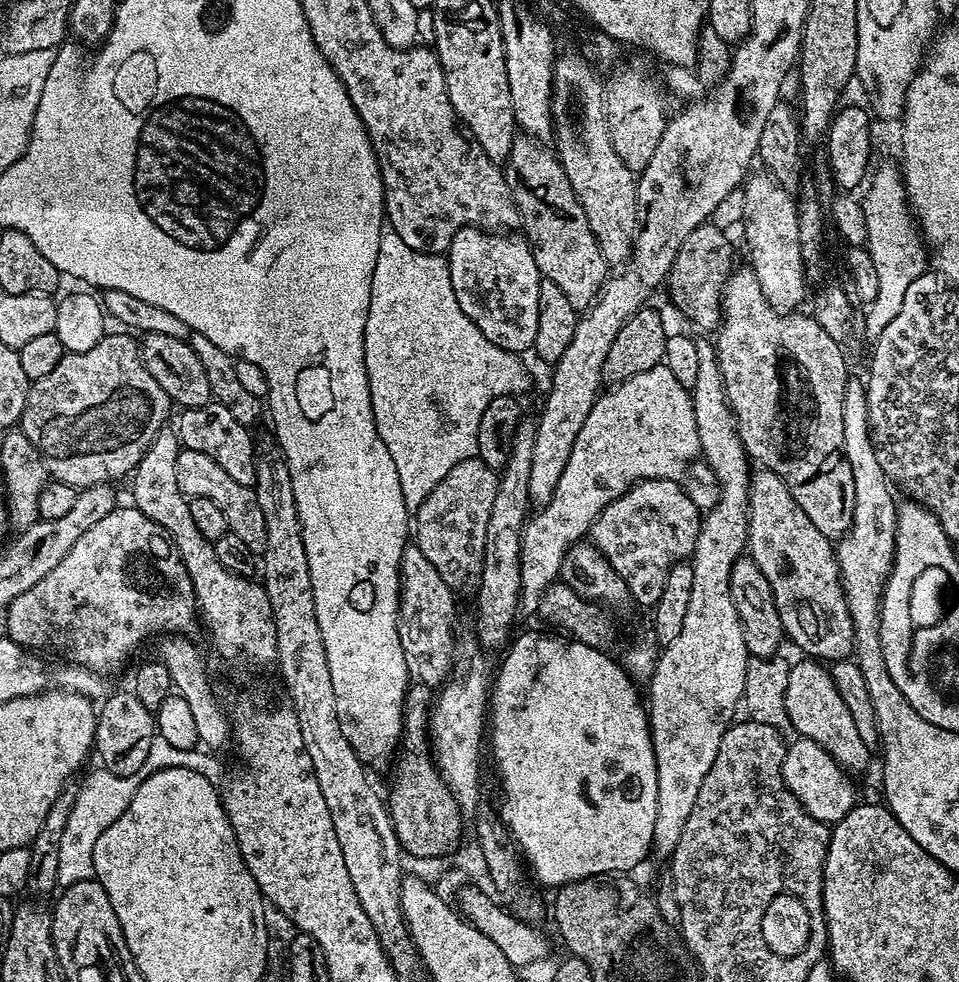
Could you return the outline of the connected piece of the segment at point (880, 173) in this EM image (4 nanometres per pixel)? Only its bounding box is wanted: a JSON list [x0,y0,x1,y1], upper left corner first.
[861,163,930,342]

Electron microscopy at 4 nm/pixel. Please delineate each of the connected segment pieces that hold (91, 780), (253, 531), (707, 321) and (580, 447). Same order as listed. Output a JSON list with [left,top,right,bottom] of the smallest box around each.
[[56,766,146,889],[174,447,266,554],[666,222,734,334],[520,366,700,609]]

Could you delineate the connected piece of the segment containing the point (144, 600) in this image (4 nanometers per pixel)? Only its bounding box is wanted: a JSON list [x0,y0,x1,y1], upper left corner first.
[7,506,198,674]

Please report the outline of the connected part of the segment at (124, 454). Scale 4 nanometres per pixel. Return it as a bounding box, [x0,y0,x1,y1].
[19,331,170,490]

